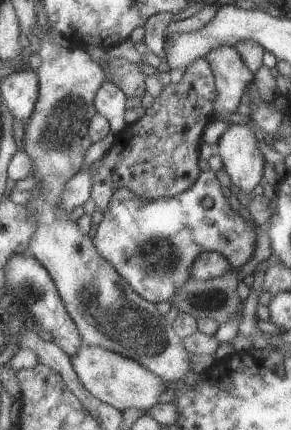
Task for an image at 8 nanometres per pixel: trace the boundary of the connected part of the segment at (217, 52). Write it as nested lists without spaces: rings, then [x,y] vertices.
[[[222,46],[211,51],[206,61],[212,66],[217,85],[216,118],[230,123],[238,119],[241,97],[252,85],[255,75],[243,61],[235,46]]]

